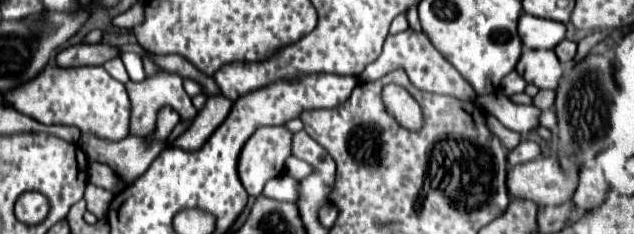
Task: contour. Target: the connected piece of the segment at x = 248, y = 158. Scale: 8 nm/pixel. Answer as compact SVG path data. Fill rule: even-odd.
M285 125L263 127L251 135L237 167L249 195L261 195L265 183L283 173L285 161L291 157L291 141L293 133Z

